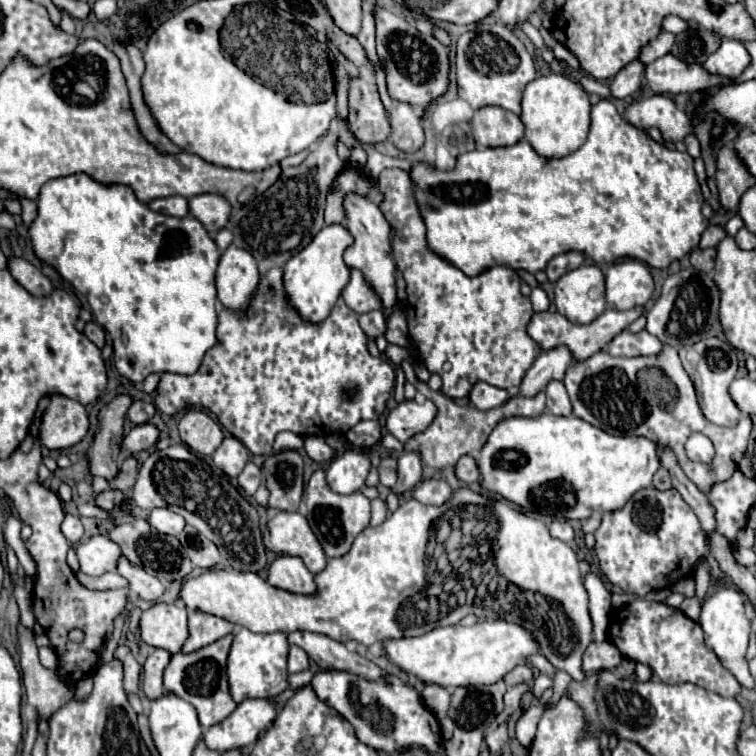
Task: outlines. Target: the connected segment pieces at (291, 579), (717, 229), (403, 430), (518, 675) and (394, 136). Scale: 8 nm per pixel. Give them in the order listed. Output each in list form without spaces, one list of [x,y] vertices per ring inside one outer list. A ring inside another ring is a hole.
[[[276,554],[276,558],[268,564],[268,582],[276,588],[298,592],[298,594],[314,594],[314,574],[304,566],[302,558]]]
[[[710,224],[706,228],[706,232],[702,234],[702,240],[700,240],[700,248],[710,248],[710,246],[716,246],[722,238],[726,238],[726,230],[722,226],[716,226],[716,224]]]
[[[404,400],[388,412],[386,430],[400,442],[406,442],[410,436],[426,430],[434,416],[436,406],[430,400],[426,400],[424,404],[418,404],[416,400]]]
[[[520,664],[520,666],[516,666],[512,672],[508,672],[508,674],[504,676],[504,680],[506,680],[508,686],[516,686],[516,684],[520,684],[520,682],[530,684],[530,682],[534,680],[534,670],[532,670],[530,664]]]
[[[404,102],[398,104],[390,112],[390,124],[392,124],[390,140],[402,152],[416,152],[424,146],[422,120],[410,104],[404,104]]]

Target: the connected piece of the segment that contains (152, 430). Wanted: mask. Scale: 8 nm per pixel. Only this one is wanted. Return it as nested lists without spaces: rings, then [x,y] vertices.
[[[138,424],[134,426],[122,440],[122,454],[124,456],[132,456],[134,452],[140,450],[148,450],[150,446],[154,446],[158,440],[158,428],[152,424]]]

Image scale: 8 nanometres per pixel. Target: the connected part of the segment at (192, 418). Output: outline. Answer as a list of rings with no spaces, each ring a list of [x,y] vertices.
[[[188,410],[180,418],[178,428],[182,442],[198,454],[212,454],[224,438],[222,428],[202,410]]]

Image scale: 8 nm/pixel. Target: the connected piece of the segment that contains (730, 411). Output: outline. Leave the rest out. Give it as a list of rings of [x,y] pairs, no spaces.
[[[706,338],[706,340],[700,340],[698,344],[692,344],[690,348],[680,348],[680,360],[684,370],[690,374],[690,380],[694,382],[702,414],[716,426],[734,428],[742,416],[742,412],[738,410],[738,406],[728,394],[728,386],[738,372],[736,350],[726,340]]]

